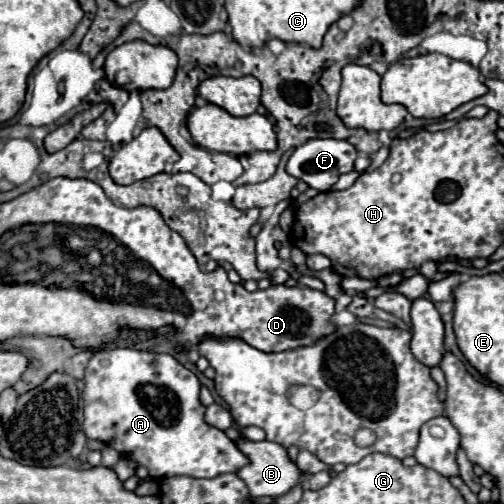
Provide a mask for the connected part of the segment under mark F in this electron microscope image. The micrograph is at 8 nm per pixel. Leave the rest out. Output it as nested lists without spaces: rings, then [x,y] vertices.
[[[314,138],[314,140],[308,140],[306,144],[302,144],[294,150],[294,154],[290,156],[290,160],[286,164],[286,172],[290,172],[290,176],[294,176],[298,180],[304,180],[310,188],[316,188],[318,192],[326,192],[338,182],[338,178],[342,174],[354,170],[356,156],[358,156],[356,148],[346,140]]]

